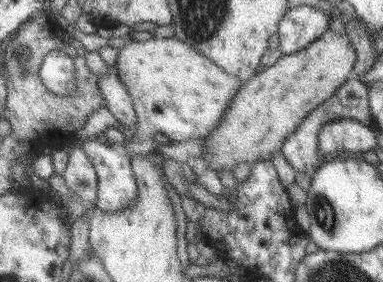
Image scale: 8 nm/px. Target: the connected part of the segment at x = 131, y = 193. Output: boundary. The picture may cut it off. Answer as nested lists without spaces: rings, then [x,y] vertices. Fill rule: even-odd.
[[[95,139],[86,140],[82,146],[96,166],[99,175],[99,203],[97,207],[106,213],[120,211],[130,207],[138,199],[140,188],[133,170],[133,158],[128,155],[123,145],[111,145]]]

